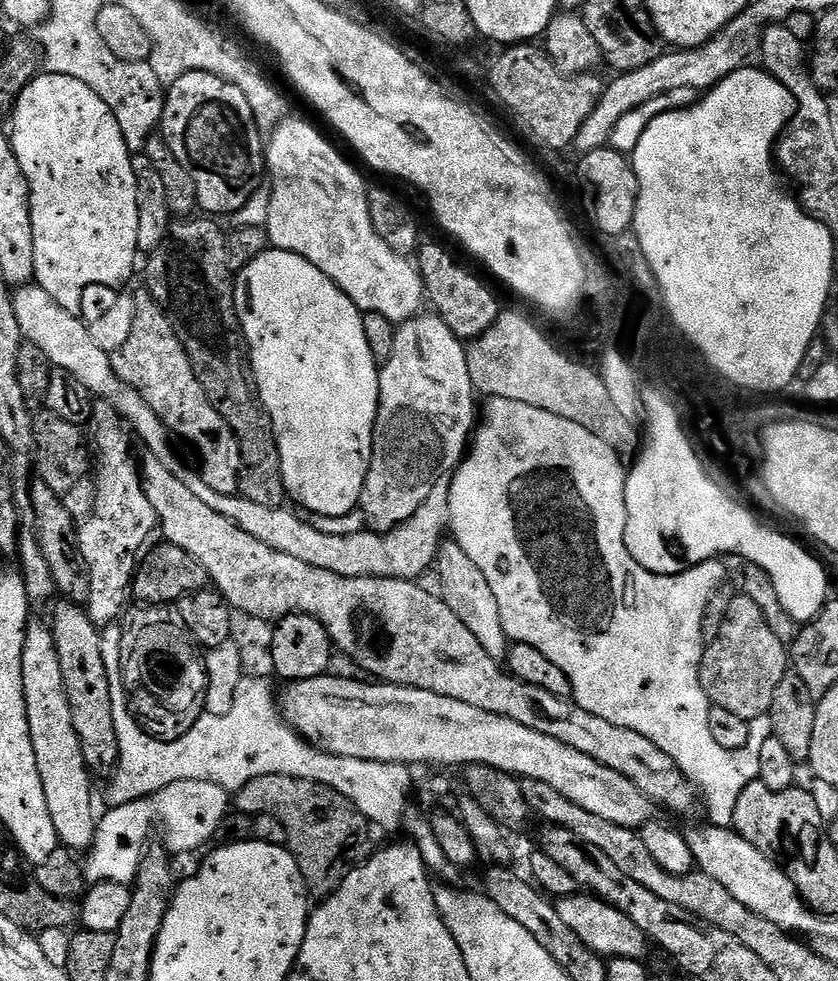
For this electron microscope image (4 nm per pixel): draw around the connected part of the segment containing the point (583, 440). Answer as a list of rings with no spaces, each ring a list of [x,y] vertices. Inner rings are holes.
[[[491,397],[483,405],[482,420],[484,425],[479,425],[474,436],[474,443],[470,451],[465,455],[461,465],[451,477],[452,489],[450,490],[450,525],[451,539],[486,574],[486,582],[490,582],[490,590],[494,590],[494,598],[498,598],[498,606],[502,614],[502,626],[508,635],[509,641],[534,646],[538,654],[546,654],[566,678],[570,678],[572,687],[571,699],[576,701],[582,710],[590,710],[590,714],[598,714],[598,718],[606,718],[614,726],[622,726],[630,730],[638,730],[642,738],[650,738],[654,746],[666,750],[670,758],[686,774],[686,778],[701,793],[708,795],[708,808],[712,812],[724,812],[724,820],[731,822],[734,818],[734,806],[738,806],[738,798],[742,790],[752,783],[760,775],[758,762],[749,758],[748,748],[739,748],[736,752],[722,750],[718,742],[710,738],[710,714],[708,713],[710,701],[708,695],[702,690],[700,681],[700,659],[704,656],[706,642],[702,638],[702,618],[706,610],[706,602],[716,592],[721,591],[724,575],[728,568],[723,559],[704,560],[700,564],[688,567],[685,572],[679,572],[676,576],[659,576],[650,570],[646,570],[630,554],[630,550],[624,541],[626,534],[626,522],[628,511],[626,510],[626,464],[620,453],[613,450],[609,444],[602,442],[586,426],[578,426],[578,422],[570,422],[566,418],[558,418],[558,414],[550,414],[546,410],[538,410],[534,406],[526,406],[526,402],[510,402],[510,398]]]

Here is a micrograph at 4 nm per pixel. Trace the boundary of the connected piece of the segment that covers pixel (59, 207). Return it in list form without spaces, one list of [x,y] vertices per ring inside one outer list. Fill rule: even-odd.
[[[40,74],[31,82],[14,100],[12,112],[12,128],[10,127],[10,139],[12,149],[18,158],[18,166],[22,166],[22,174],[28,183],[30,190],[30,210],[32,211],[32,225],[34,226],[34,270],[36,271],[34,280],[62,310],[70,310],[79,313],[80,303],[84,300],[84,291],[92,288],[95,284],[101,284],[104,288],[120,288],[132,276],[132,271],[136,268],[136,258],[138,258],[138,182],[135,180],[134,168],[131,166],[133,153],[129,152],[126,142],[122,138],[122,130],[106,102],[86,86],[86,82],[78,82],[78,78],[66,78],[62,74]]]

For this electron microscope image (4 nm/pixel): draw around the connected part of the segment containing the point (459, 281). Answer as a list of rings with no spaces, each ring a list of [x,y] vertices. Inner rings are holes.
[[[421,243],[419,256],[418,267],[420,277],[424,280],[427,303],[436,307],[433,308],[435,315],[440,316],[446,326],[450,326],[453,334],[462,342],[471,342],[490,330],[502,311],[495,294],[474,273],[467,272],[442,245]]]

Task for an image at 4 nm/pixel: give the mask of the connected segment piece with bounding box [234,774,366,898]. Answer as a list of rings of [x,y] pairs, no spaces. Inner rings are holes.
[[[270,774],[262,778],[254,778],[246,782],[239,792],[234,796],[234,808],[240,812],[245,812],[248,818],[270,814],[270,818],[278,818],[282,826],[286,826],[288,835],[287,849],[298,862],[298,870],[302,874],[304,883],[308,885],[308,891],[313,897],[323,898],[332,893],[334,880],[331,880],[332,867],[339,862],[343,856],[348,856],[352,852],[352,843],[356,839],[361,839],[365,831],[365,818],[357,808],[338,790],[330,786],[322,786],[318,782],[310,782],[302,778],[290,778],[282,774]]]

